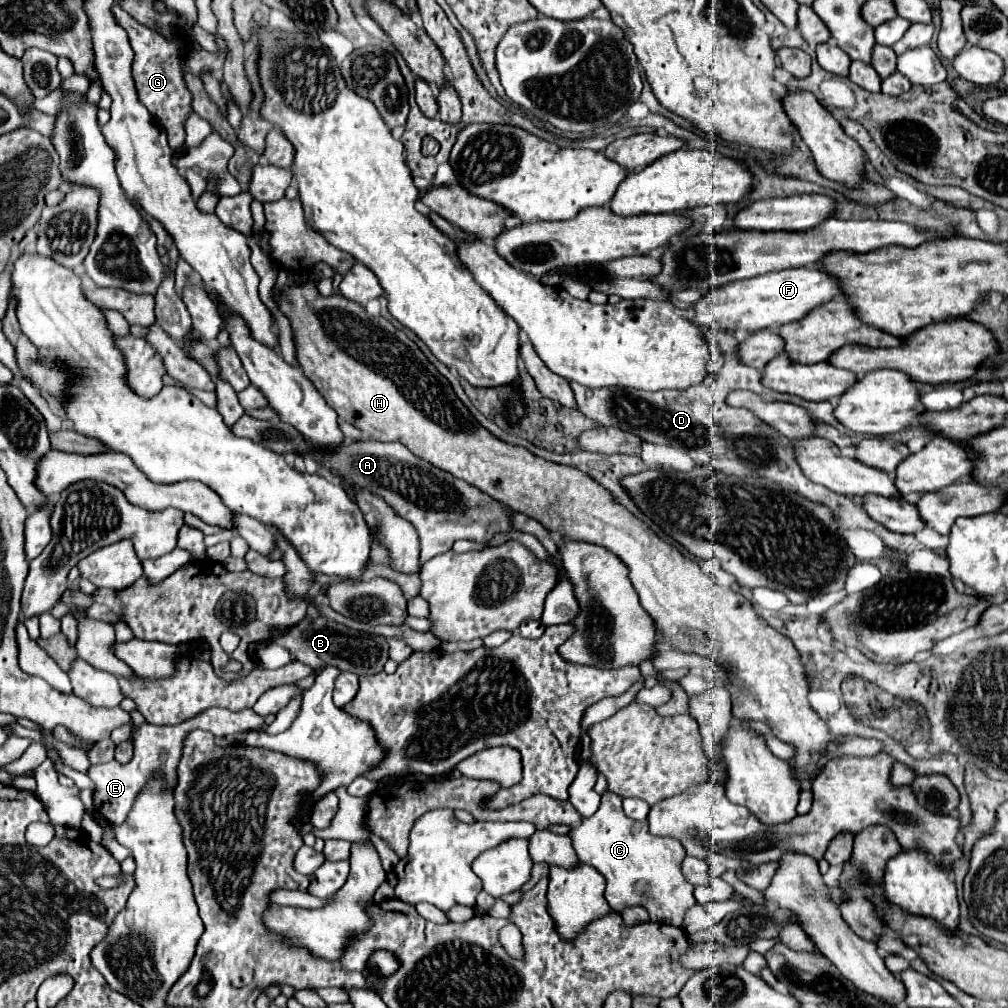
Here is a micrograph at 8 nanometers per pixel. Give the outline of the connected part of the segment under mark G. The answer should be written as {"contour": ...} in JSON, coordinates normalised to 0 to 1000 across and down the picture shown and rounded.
{"contour":[[[116,4],[110,8],[110,12],[112,12],[116,24],[126,32],[130,48],[134,52],[132,79],[134,79],[134,89],[136,89],[138,101],[164,127],[170,149],[178,151],[184,143],[184,119],[191,111],[191,105],[189,105],[191,95],[186,89],[184,71],[182,71],[182,52],[186,50],[186,40],[182,40],[180,34],[174,34],[174,38],[164,38],[158,30],[138,24]]]}

